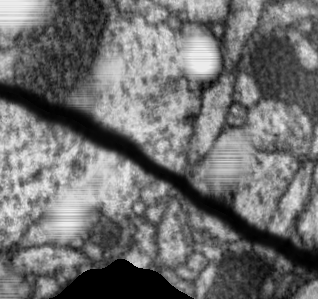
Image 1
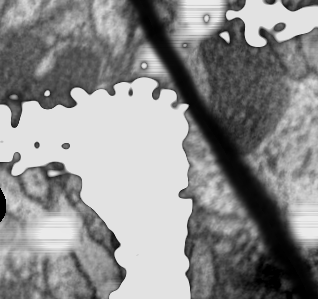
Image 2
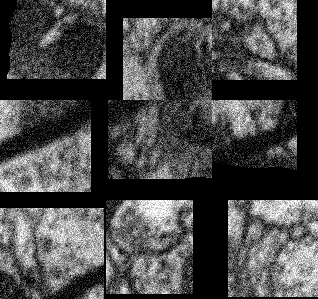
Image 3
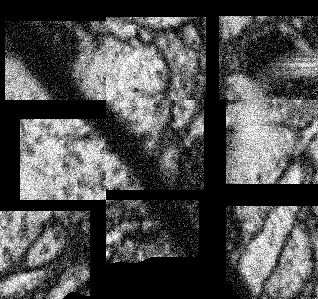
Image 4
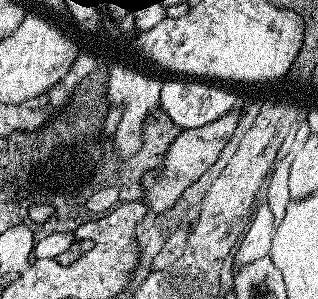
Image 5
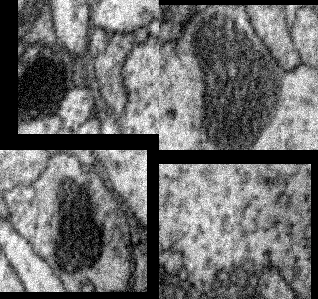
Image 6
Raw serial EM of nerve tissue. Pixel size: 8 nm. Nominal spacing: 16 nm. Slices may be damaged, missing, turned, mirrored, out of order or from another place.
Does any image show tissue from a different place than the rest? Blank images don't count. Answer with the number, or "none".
5

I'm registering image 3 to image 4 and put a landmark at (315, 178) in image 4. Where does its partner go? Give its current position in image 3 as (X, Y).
(215, 111)

